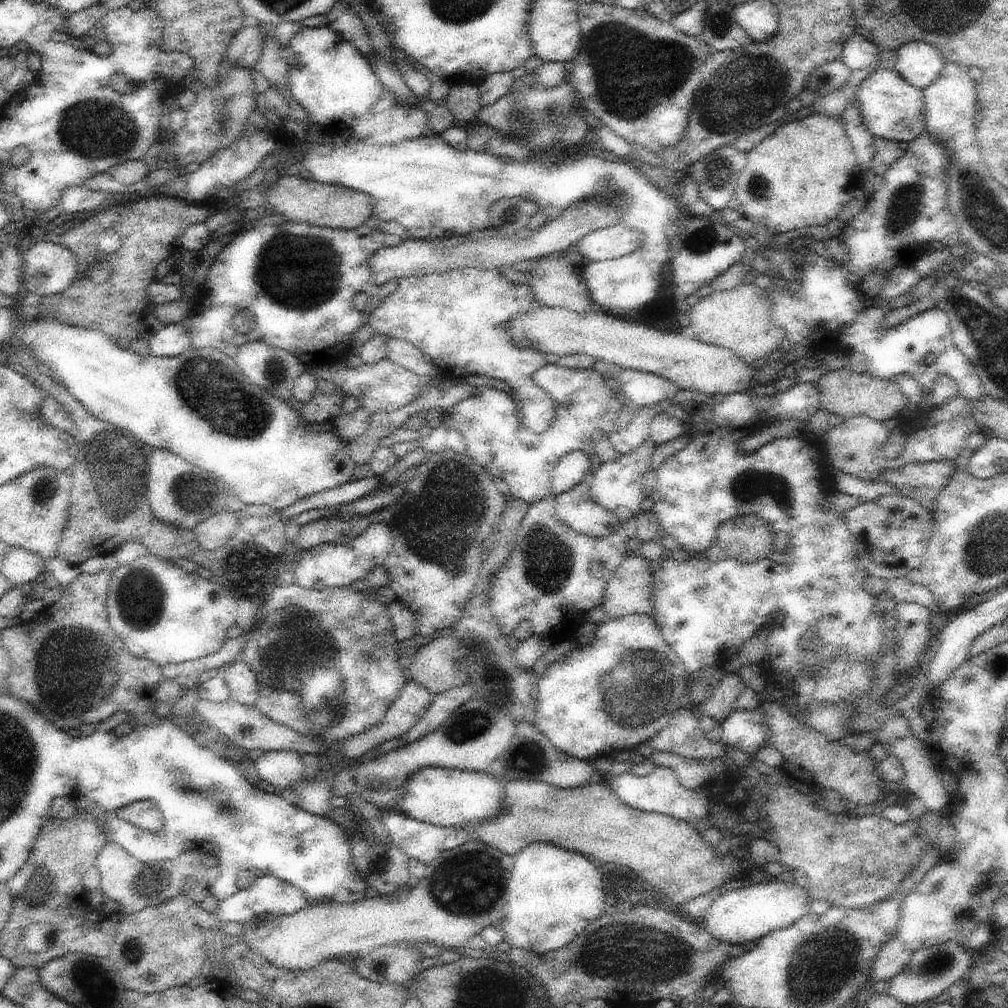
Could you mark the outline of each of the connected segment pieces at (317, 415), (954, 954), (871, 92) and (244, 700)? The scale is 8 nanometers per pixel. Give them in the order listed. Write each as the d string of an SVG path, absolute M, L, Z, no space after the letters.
M317 378L316 392L299 411L302 412L302 418L308 424L330 424L343 413L343 404L349 396L335 382Z
M946 941L939 945L921 948L912 955L908 966L890 981L887 994L905 1005L930 1005L936 996L946 992L954 982L958 982L960 979L964 981L968 988L970 987L968 976L974 966L975 958L960 947L957 941Z
M878 69L869 74L857 88L862 114L870 132L875 137L907 142L910 144L926 132L926 107L924 91L909 83L895 69Z
M244 660L233 662L223 675L232 699L246 706L257 704L259 684L254 671Z

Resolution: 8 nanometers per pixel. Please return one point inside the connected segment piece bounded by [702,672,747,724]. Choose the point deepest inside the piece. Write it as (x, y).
(722, 703)

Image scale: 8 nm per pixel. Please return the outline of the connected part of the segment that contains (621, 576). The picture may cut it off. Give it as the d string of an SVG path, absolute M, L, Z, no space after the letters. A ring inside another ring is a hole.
M628 552L624 562L616 569L609 580L602 608L610 618L619 619L626 615L642 613L653 616L654 610L654 581L653 573L648 569L646 559L636 553Z

